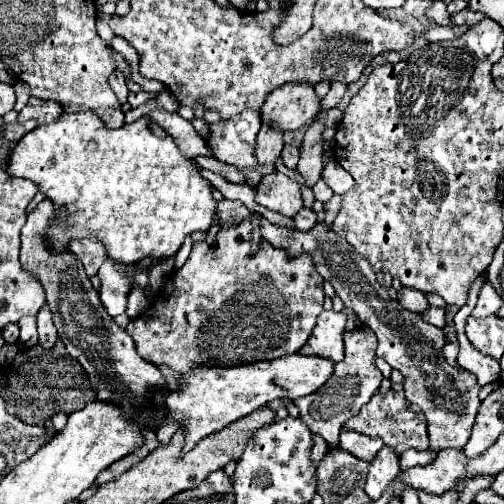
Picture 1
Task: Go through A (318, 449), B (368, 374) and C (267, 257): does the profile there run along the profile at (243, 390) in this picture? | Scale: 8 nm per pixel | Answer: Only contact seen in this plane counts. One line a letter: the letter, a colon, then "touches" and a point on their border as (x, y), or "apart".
A: apart
B: touches (319, 388)
C: touches (240, 364)

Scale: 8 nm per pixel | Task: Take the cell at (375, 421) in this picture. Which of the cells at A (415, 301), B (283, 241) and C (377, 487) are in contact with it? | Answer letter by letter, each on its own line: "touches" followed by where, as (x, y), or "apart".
A: apart
B: touches (423, 415)
C: touches (392, 448)

